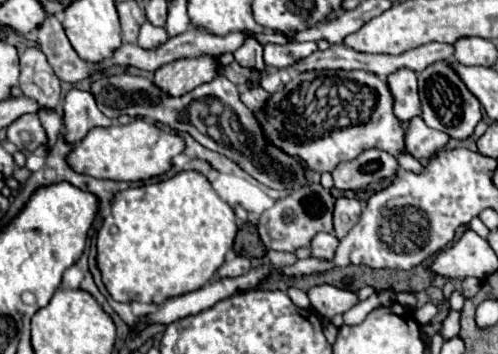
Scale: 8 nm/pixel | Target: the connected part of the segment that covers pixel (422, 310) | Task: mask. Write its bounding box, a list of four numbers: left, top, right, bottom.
[413,303,437,325]

